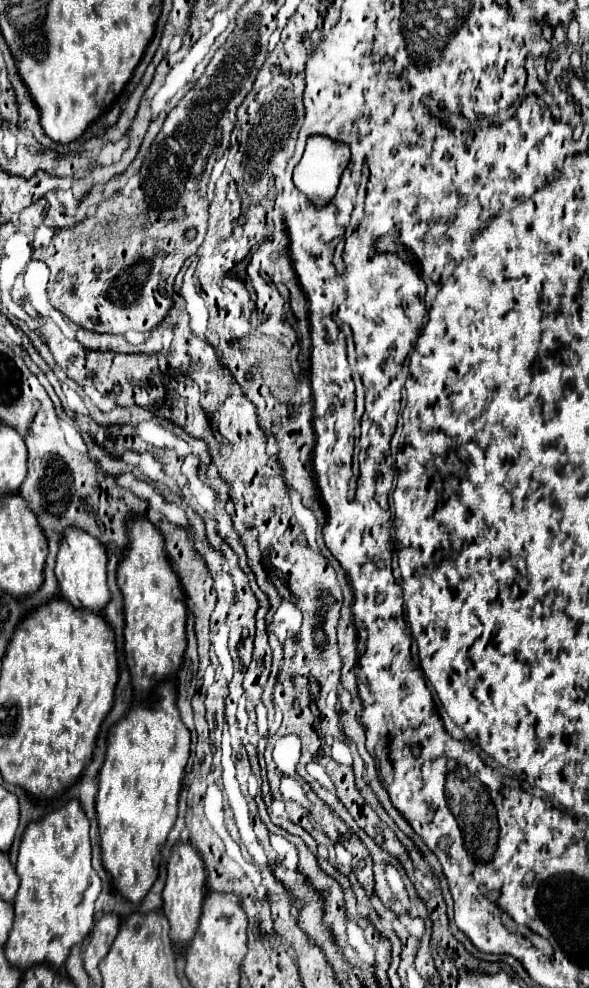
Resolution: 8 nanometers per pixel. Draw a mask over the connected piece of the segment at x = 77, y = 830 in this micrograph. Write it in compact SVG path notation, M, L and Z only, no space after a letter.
M76 799L68 801L62 809L46 815L44 819L30 823L22 835L18 849L16 871L20 877L20 889L14 897L14 927L4 945L4 953L12 967L24 971L36 963L56 961L62 963L74 945L84 941L92 929L92 913L94 903L102 891L102 881L92 869L92 853L90 853L90 823Z

